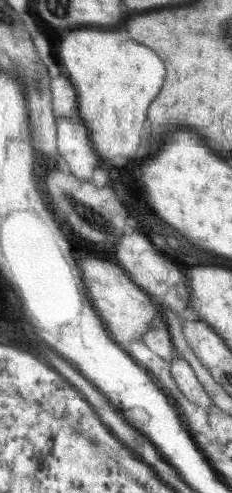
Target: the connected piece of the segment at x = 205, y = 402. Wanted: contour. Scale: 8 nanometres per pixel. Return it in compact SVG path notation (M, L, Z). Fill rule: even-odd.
M179 357L170 362L170 372L174 377L180 391L185 397L199 407L208 408L212 405L212 399L203 384L197 379L194 369L187 360Z

